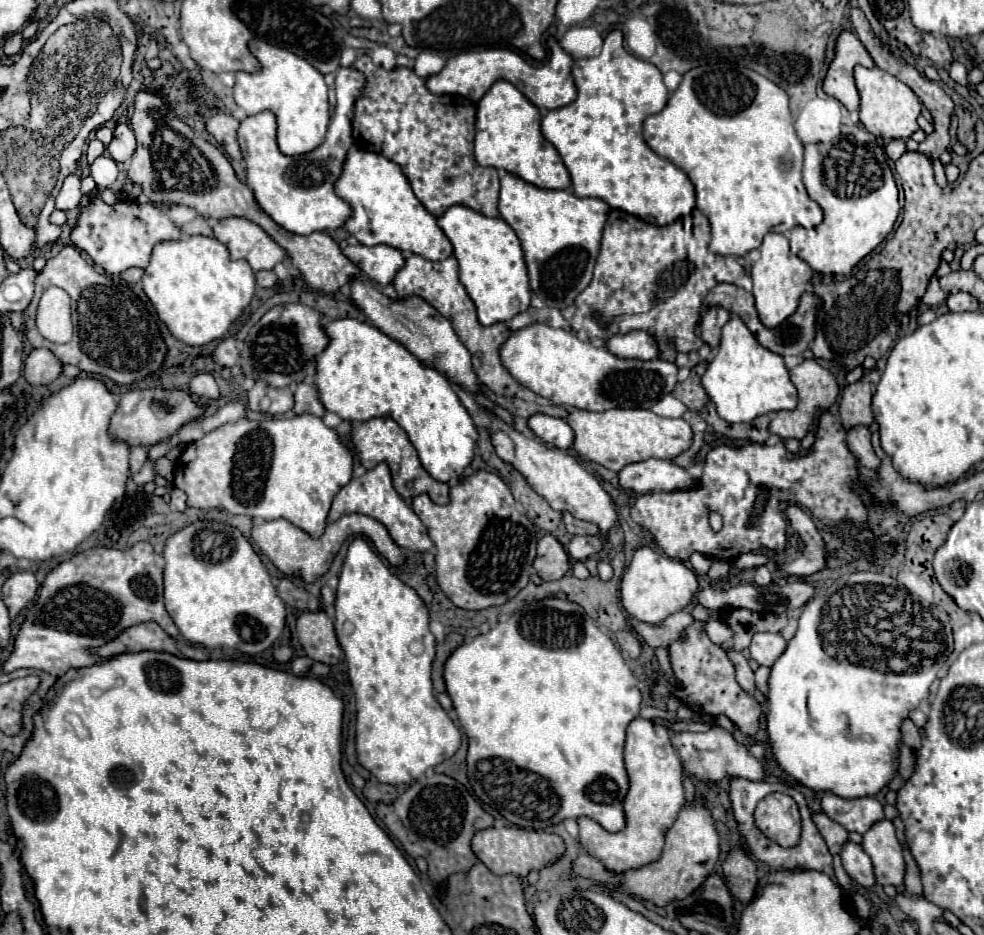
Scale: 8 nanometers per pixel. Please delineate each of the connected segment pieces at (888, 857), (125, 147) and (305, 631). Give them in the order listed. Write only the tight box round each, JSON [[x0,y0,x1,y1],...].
[[861,820,905,886],[107,124,135,162],[297,612,341,664]]

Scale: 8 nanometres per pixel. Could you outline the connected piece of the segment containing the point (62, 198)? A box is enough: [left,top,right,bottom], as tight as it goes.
[55,174,81,210]

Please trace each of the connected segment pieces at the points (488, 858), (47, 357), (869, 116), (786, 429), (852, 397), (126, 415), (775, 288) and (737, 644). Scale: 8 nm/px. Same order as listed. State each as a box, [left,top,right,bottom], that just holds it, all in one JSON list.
[[471,826,565,878],[25,348,63,386],[855,66,923,140],[769,360,839,440],[839,370,881,430],[109,388,203,446],[751,232,813,328],[732,624,751,651]]

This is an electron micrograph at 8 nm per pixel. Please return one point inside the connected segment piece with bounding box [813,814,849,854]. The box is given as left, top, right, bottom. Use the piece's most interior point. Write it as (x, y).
(835, 835)

